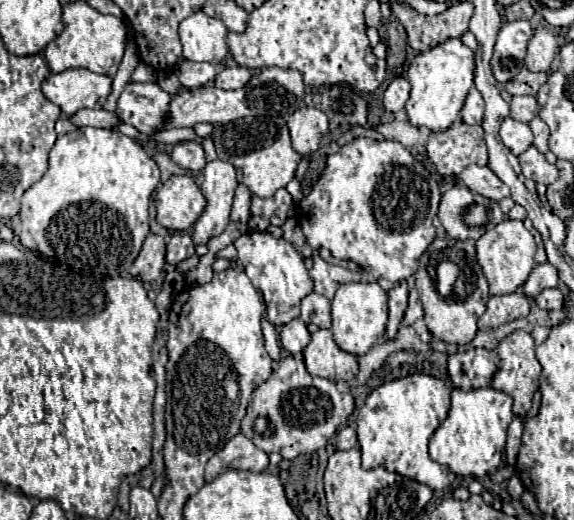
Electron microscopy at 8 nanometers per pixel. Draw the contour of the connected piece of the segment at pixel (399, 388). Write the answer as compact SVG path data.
M408 375L404 379L396 379L390 383L380 385L378 389L374 389L364 407L360 409L356 417L357 438L360 441L361 465L364 469L374 469L374 467L386 467L388 471L400 473L404 477L410 477L418 483L428 485L430 489L442 491L444 487L448 487L454 481L454 473L440 463L434 463L428 455L428 441L432 437L432 433L438 429L438 425L446 419L450 411L450 389L436 377L430 375Z

